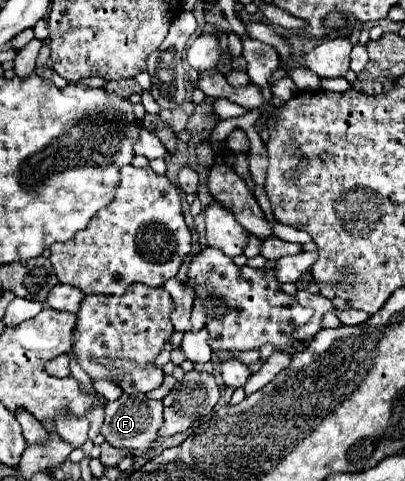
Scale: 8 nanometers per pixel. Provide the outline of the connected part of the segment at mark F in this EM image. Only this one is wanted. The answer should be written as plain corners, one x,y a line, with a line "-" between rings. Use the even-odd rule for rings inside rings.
123,394
119,400
105,404
105,422
99,432
115,448
145,450
157,438
157,430
161,424
163,424
163,402
161,400
147,400
145,394
139,394
131,404
131,396

